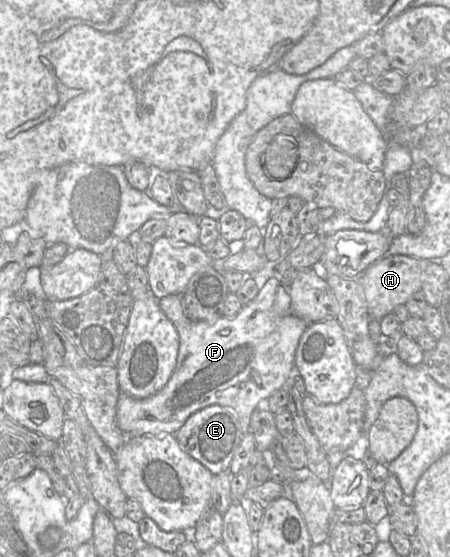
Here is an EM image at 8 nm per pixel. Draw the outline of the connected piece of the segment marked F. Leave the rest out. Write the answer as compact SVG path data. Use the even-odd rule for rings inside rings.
M274 277L270 278L265 283L265 285L259 290L257 296L248 304L243 305L239 313L232 319L220 317L213 322L195 322L190 320L185 315L182 308L182 296L180 294L173 294L160 299L159 306L161 310L174 324L179 335L179 353L177 358L177 364L167 384L154 395L144 399L137 399L125 393L120 393L117 403L117 422L121 431L127 437L142 435L162 436L168 434L176 434L192 414L207 406L217 404L226 408L230 408L235 413L235 417L237 418L240 424L242 434L250 432L250 420L253 411L259 406L265 406L265 401L268 399L268 397L270 397L274 392L281 389L285 385L287 379L290 377L290 373L294 366L295 353L299 340L308 325L310 325L291 313L290 304L290 295L286 292L284 286L279 282L279 280Z

